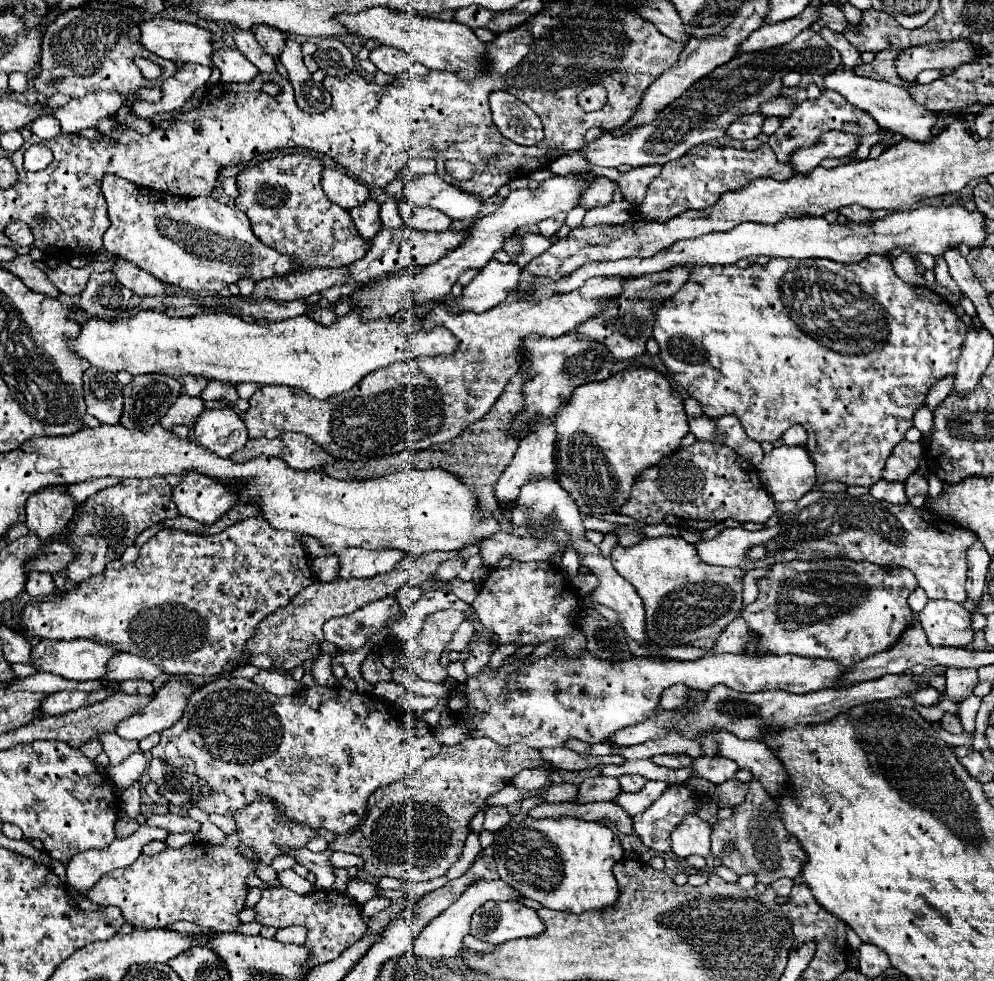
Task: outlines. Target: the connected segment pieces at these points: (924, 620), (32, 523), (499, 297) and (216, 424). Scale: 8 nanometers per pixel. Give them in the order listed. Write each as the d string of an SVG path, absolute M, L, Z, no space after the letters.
M929 600L919 622L933 646L967 646L973 640L969 610L953 600Z
M51 484L29 496L27 510L27 528L39 538L51 538L59 534L65 524L75 514L75 498L69 496L67 484Z
M491 260L479 274L463 288L463 296L449 300L451 310L473 310L485 312L493 306L499 306L507 296L517 294L521 282L521 266L515 262L503 264L499 260Z
M233 408L205 410L197 418L197 424L193 426L193 434L199 446L207 448L209 452L221 458L229 458L233 452L241 450L247 442L245 424Z

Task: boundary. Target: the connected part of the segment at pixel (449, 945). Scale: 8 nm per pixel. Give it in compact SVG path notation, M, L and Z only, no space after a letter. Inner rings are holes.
M479 880L477 884L471 884L463 894L461 898L451 904L445 912L441 912L433 922L429 922L429 926L425 930L421 930L421 936L415 940L413 944L413 954L417 958L423 958L427 962L445 962L449 958L455 958L459 954L459 950L463 948L463 936L469 934L469 920L471 920L471 914L487 900L513 900L513 898L519 898L521 894L515 892L513 888L509 888L509 884L505 884L503 880L491 880L491 882L485 882L485 880Z

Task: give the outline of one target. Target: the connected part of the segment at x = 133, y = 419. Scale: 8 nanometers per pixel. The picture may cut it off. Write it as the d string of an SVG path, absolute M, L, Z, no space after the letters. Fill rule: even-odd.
M165 374L135 376L123 388L123 414L119 424L125 428L149 428L165 416L171 404L181 396L181 382Z

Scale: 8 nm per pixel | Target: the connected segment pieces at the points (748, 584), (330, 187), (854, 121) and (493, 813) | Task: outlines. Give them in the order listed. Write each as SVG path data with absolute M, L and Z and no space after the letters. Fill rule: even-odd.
M770 567L758 568L747 571L743 579L743 602L742 606L745 607L747 604L753 603L758 596L757 580L765 577Z
M327 168L323 172L321 184L323 184L327 198L345 210L351 210L351 208L355 208L371 198L367 186L359 184L357 180L353 180L345 172L337 172L331 168Z
M823 90L823 94L815 102L805 100L803 104L799 104L793 110L793 114L789 118L781 120L781 128L773 136L769 136L769 146L773 148L773 152L775 152L775 156L777 156L777 160L781 164L787 164L789 168L793 168L791 156L797 150L801 150L801 148L807 148L807 146L817 144L819 134L823 134L829 130L841 130L851 134L865 136L865 134L877 132L879 130L879 124L867 112L863 112L857 106L849 104L841 94L837 94L833 90Z
M493 806L493 808L487 808L485 810L485 828L495 828L499 830L501 826L505 826L509 822L509 812L501 806Z

